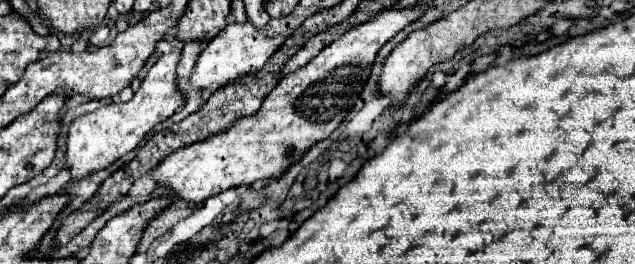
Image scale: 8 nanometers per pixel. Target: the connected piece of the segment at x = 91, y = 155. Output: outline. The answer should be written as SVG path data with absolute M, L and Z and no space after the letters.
M171 51L167 55L161 55L157 63L149 69L147 77L141 81L139 89L135 91L133 99L123 103L109 103L101 109L77 117L69 125L67 135L67 149L65 149L65 165L71 171L71 179L79 181L95 171L101 171L109 167L113 161L123 157L125 153L133 151L137 143L161 121L171 117L177 109L183 107L185 97L177 91L175 85L175 65L179 61L179 51Z

